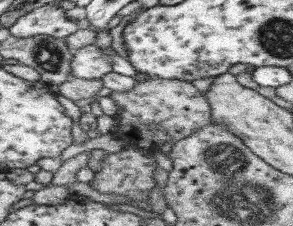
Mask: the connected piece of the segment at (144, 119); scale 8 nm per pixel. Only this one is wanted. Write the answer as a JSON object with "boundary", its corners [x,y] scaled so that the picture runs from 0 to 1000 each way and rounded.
{"boundary":[[[515,341],[464,376],[444,403],[379,403],[369,420],[399,465],[389,531],[396,580],[382,602],[416,624],[440,628],[430,655],[392,673],[362,677],[348,704],[348,748],[321,765],[300,805],[341,854],[389,854],[444,881],[444,903],[468,885],[505,889],[529,867],[529,819],[519,783],[532,748],[526,673],[567,624],[601,628],[645,602],[717,535],[717,469],[703,434],[648,363],[604,350]]]}

